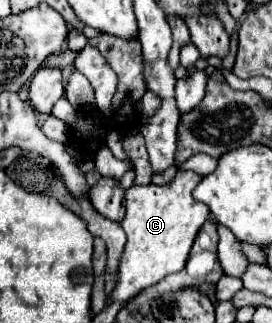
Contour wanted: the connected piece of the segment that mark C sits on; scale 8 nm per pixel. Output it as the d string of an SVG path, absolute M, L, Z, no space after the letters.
M178 170L164 186L146 184L126 190L126 216L120 226L124 228L128 242L120 260L120 282L112 292L112 300L128 302L140 290L160 282L166 274L184 268L192 242L210 214L206 204L192 198L192 190L200 180L202 176L192 170Z

